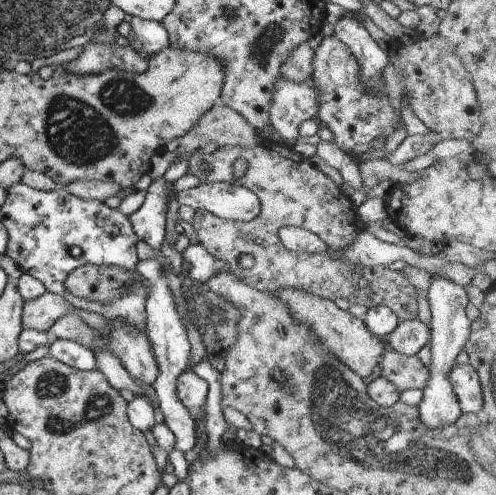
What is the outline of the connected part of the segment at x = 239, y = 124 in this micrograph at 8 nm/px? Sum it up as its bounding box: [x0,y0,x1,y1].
[174,105,261,161]

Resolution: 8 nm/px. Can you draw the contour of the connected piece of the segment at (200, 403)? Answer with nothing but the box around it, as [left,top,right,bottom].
[176,369,208,413]

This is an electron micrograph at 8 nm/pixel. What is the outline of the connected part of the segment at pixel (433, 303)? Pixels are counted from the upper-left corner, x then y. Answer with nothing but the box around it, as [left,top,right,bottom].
[417,272,470,429]

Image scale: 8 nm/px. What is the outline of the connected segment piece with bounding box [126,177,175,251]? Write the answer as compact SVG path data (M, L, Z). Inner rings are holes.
M162 177L151 182L146 191L143 204L126 218L135 237L151 250L159 251L164 240L165 196L168 192L175 196L175 192L173 188L167 191Z

